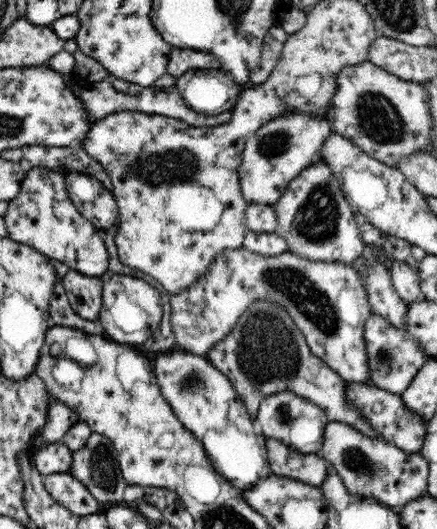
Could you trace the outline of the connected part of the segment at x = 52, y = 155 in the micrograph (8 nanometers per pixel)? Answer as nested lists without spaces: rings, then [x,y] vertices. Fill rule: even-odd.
[[[72,142],[64,147],[24,145],[20,149],[22,150],[22,157],[30,161],[32,166],[64,173],[88,174],[99,179],[100,183],[108,188],[108,191],[112,191],[112,180],[106,174],[106,170],[86,153],[81,142]]]

